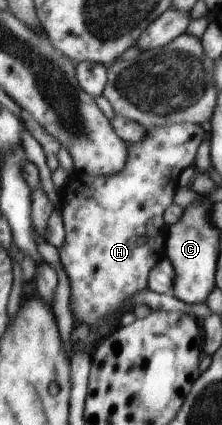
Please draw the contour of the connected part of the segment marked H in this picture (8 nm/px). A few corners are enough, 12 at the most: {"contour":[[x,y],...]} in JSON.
{"contour":[[145,129],[61,191],[68,308],[97,330],[145,290],[206,129]]}

